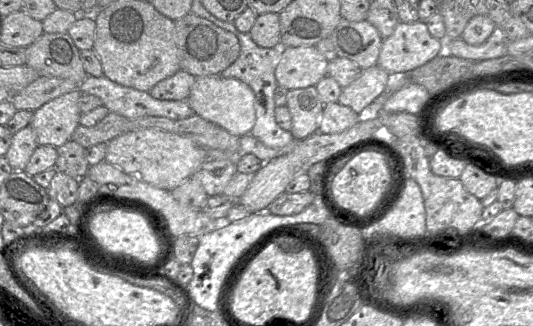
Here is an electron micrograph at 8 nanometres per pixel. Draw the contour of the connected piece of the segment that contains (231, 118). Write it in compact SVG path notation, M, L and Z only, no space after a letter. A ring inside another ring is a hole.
M221 75L196 77L187 101L194 114L234 136L242 137L250 134L255 125L255 95L251 87L241 80L224 78Z

